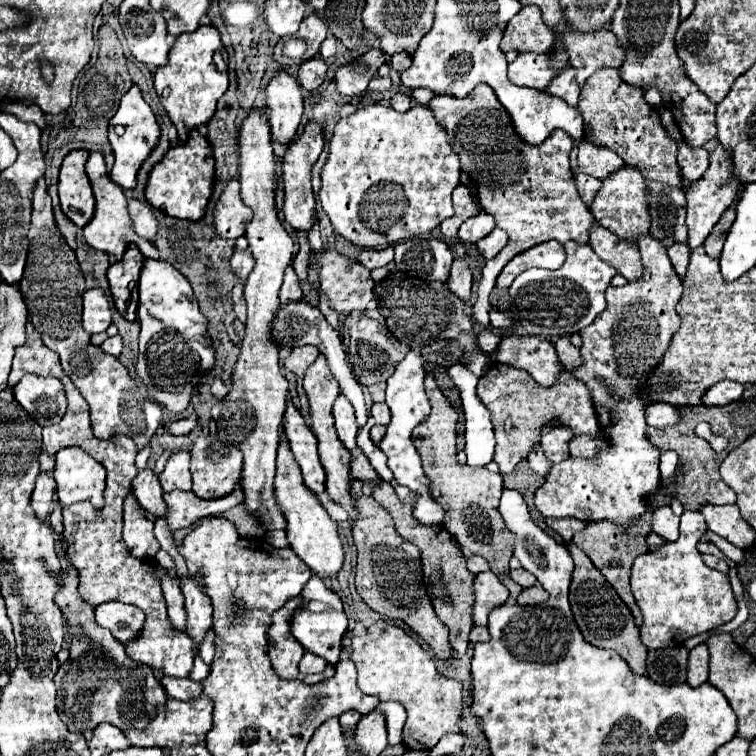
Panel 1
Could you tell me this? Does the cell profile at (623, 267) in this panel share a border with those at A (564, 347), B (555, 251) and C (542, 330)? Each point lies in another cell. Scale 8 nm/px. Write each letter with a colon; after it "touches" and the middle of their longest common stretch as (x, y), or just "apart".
A: apart
B: apart
C: touches (602, 259)

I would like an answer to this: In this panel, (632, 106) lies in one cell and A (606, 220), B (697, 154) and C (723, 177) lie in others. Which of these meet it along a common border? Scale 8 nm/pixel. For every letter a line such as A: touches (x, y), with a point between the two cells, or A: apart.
A: touches (647, 192)
B: touches (677, 161)
C: touches (685, 217)

